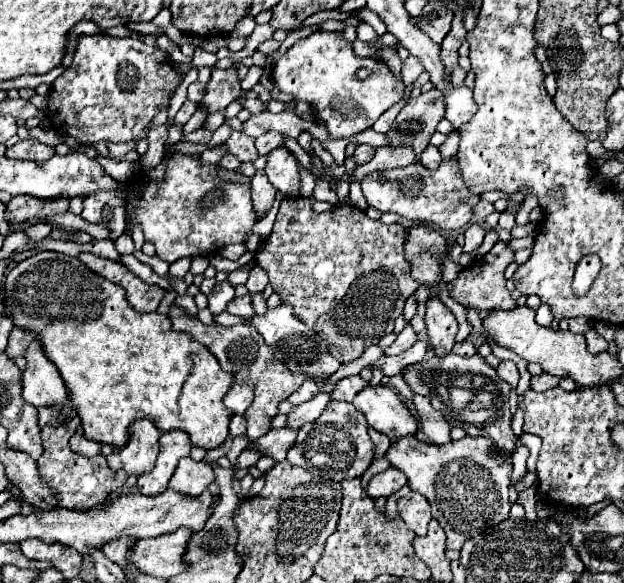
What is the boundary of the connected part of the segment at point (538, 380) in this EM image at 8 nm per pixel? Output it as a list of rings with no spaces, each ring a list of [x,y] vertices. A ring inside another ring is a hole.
[[[542,371],[540,375],[532,375],[532,379],[530,379],[530,389],[540,393],[540,391],[548,391],[548,389],[558,387],[558,383],[560,383],[560,377]]]

